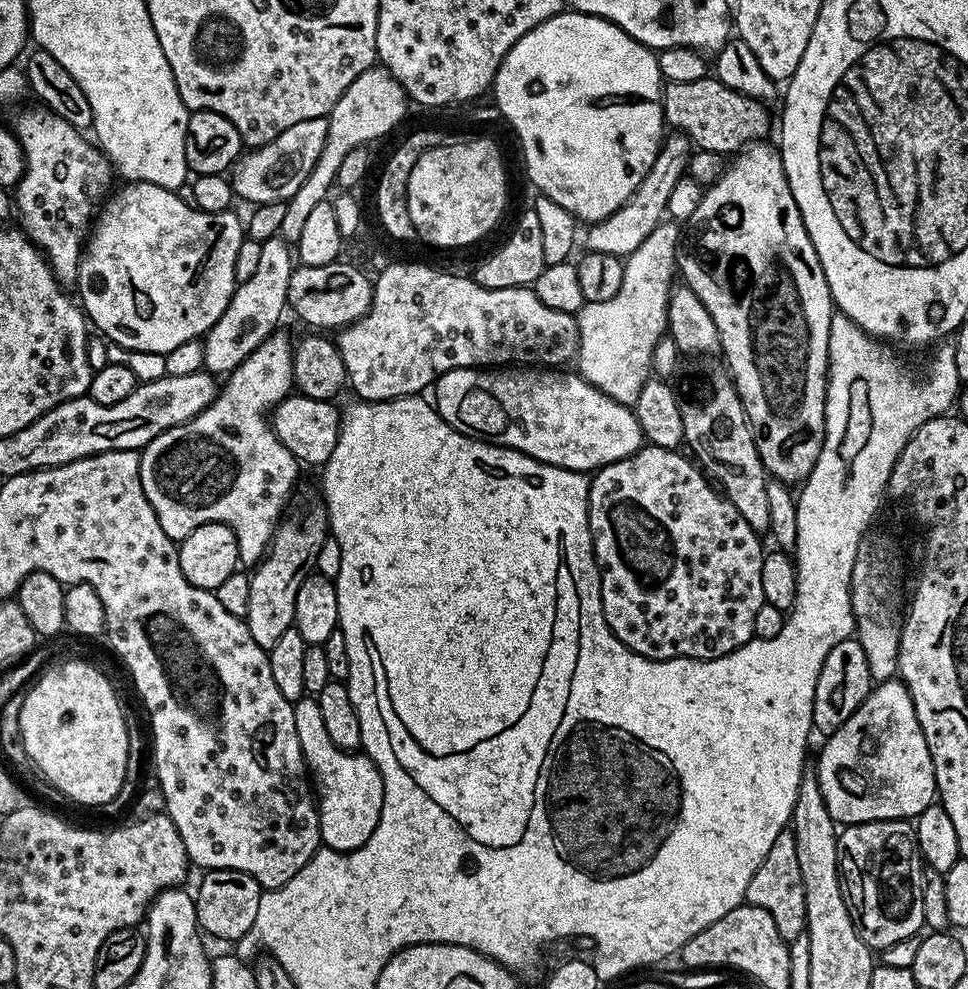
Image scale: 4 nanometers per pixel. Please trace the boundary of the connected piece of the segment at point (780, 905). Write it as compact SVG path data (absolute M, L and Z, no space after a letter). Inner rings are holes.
M785 830L774 838L774 846L770 846L770 854L758 866L754 878L750 878L750 886L746 886L744 895L747 903L758 906L774 918L774 926L785 942L791 942L806 932L806 890L802 886L802 869L798 867L798 850L794 846L794 834Z

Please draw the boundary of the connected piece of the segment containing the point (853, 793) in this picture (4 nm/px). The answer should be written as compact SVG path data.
M893 678L890 680L879 681L869 692L868 697L862 702L862 706L858 706L858 710L837 732L831 733L827 737L828 740L824 744L824 749L820 752L820 761L814 765L814 771L820 789L822 790L822 798L826 802L826 810L830 810L830 818L836 821L837 825L847 826L849 824L865 824L871 820L907 820L920 816L922 810L926 810L937 799L938 793L936 790L936 779L934 778L934 762L930 758L930 746L926 746L926 734L922 734L922 726L916 717L914 710L914 702L910 698L908 688L903 680Z

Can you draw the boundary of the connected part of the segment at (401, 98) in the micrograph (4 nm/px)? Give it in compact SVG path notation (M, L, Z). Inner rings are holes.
M383 66L370 67L362 74L358 74L358 78L354 78L354 82L350 82L350 86L342 94L342 98L338 98L338 102L326 117L328 122L326 146L322 150L318 162L314 162L314 170L310 170L310 178L306 178L306 182L302 182L302 186L298 186L298 190L286 202L286 215L282 217L280 223L279 239L284 240L290 246L296 245L298 238L302 238L302 226L306 222L307 216L314 210L314 206L318 206L318 202L329 199L330 194L328 194L328 191L331 188L333 190L336 184L336 175L342 163L342 158L346 157L350 150L371 145L371 140L380 140L387 132L394 131L403 122L408 107L410 107L410 104L406 99L404 87Z

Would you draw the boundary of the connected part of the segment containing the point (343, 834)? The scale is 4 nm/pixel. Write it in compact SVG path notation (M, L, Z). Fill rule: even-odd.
M301 698L292 705L294 710L294 730L298 730L298 742L304 755L304 767L310 773L315 795L318 797L320 814L320 839L323 847L333 852L353 852L374 834L382 814L384 801L384 783L378 766L369 756L360 750L349 750L334 746L330 742L330 734L326 734L326 726L322 726L322 710L315 698Z

